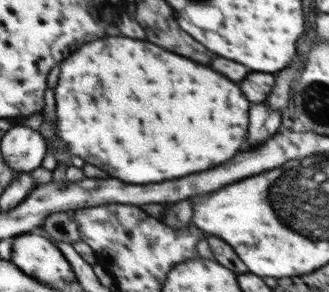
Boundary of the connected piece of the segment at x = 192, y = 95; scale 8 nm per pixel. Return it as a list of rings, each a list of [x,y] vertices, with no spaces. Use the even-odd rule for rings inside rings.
[[[104,37],[92,43],[82,45],[78,51],[73,51],[72,55],[68,54],[68,59],[60,64],[60,81],[54,89],[57,115],[58,135],[65,147],[82,157],[86,163],[100,167],[102,171],[110,173],[112,177],[118,177],[124,183],[160,183],[160,181],[170,181],[170,179],[178,179],[178,177],[186,177],[192,173],[200,173],[206,169],[212,169],[228,159],[232,159],[232,155],[236,155],[246,139],[248,133],[248,107],[250,103],[246,101],[246,97],[242,95],[240,87],[226,79],[224,75],[202,67],[186,57],[180,57],[176,53],[168,53],[166,49],[158,47],[158,45],[150,45],[148,41],[138,41],[138,39],[128,39],[128,37]]]

